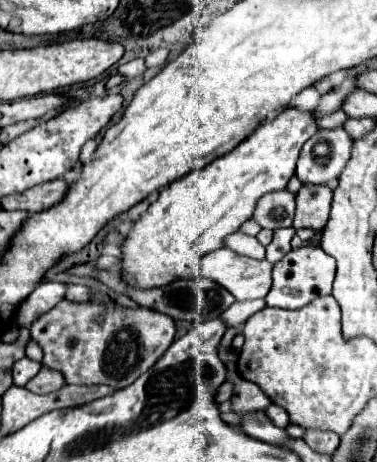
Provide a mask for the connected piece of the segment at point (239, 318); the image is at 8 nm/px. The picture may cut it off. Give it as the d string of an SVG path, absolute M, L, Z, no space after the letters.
M262 298L258 300L246 300L246 302L234 302L230 308L226 308L220 314L220 320L226 324L226 328L242 328L244 322L256 314L258 310L262 310L266 306L266 302Z

